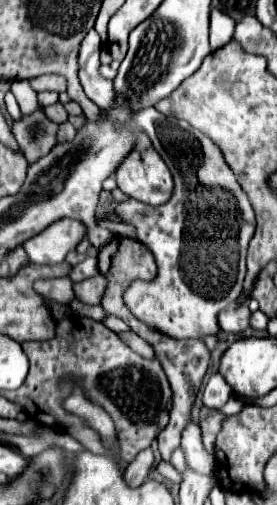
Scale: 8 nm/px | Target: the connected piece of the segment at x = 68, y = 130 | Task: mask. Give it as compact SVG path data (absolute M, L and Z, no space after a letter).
M70 122L59 125L57 131L57 143L72 141L76 135L76 130Z

